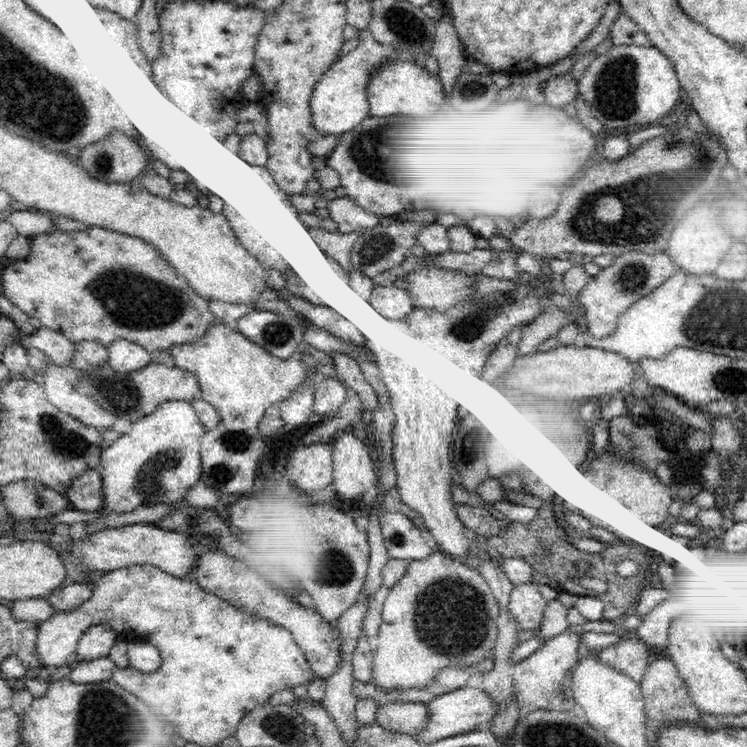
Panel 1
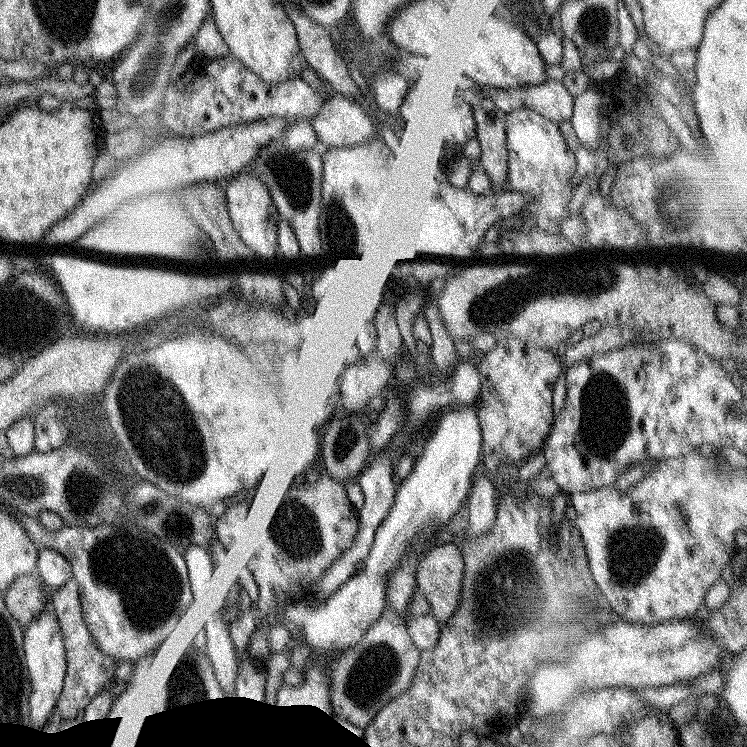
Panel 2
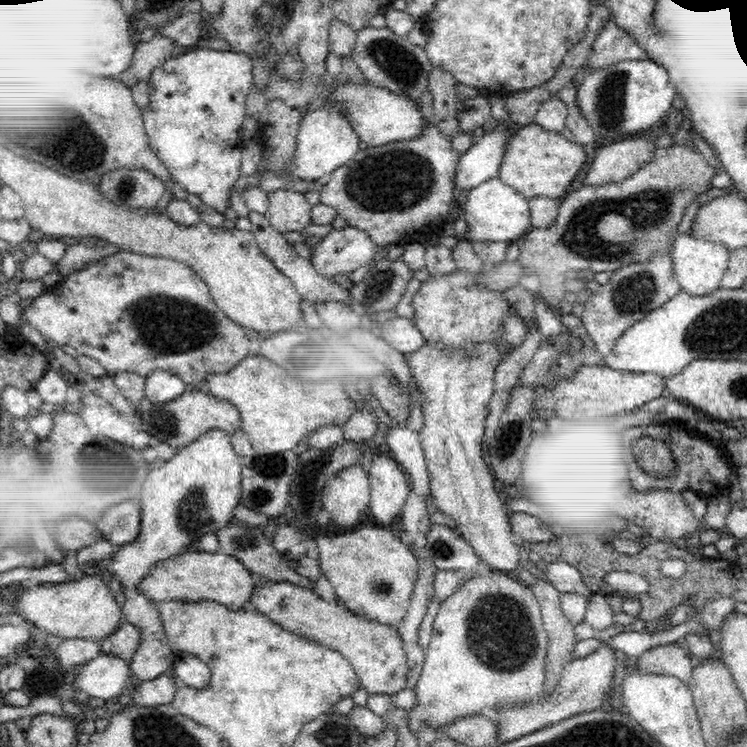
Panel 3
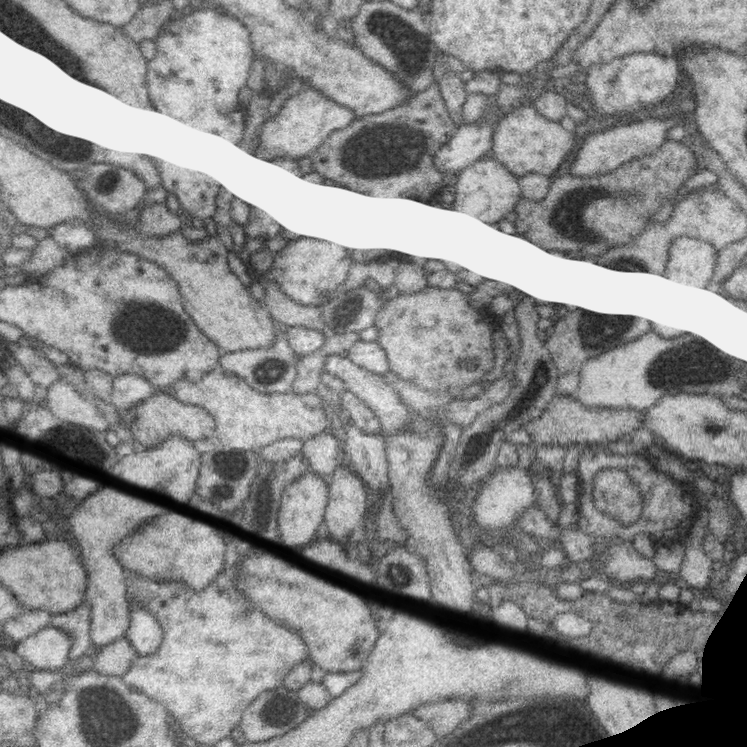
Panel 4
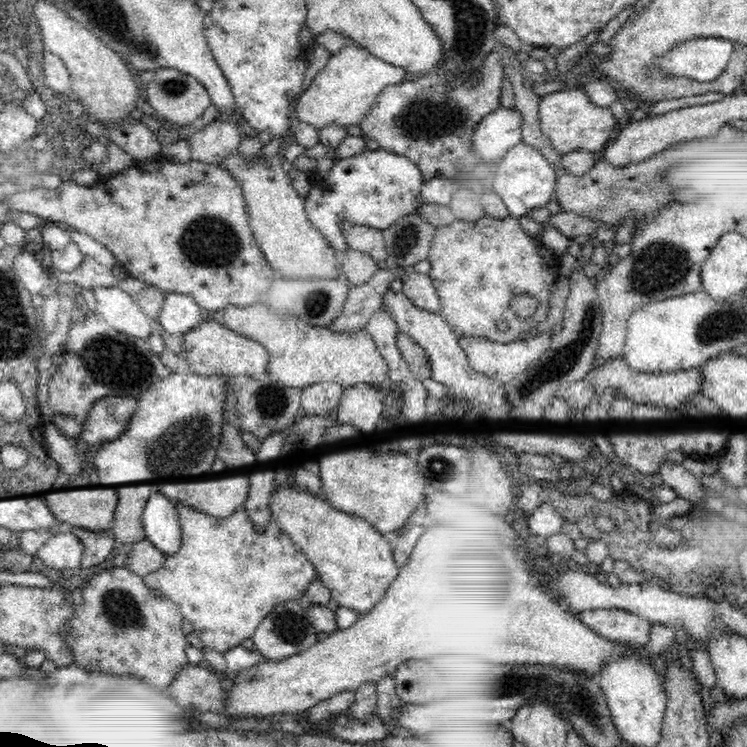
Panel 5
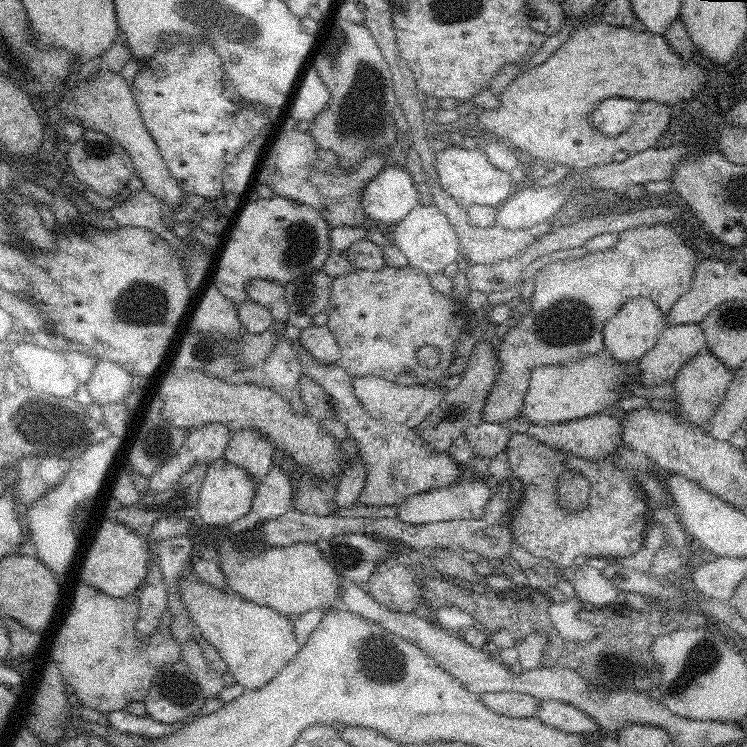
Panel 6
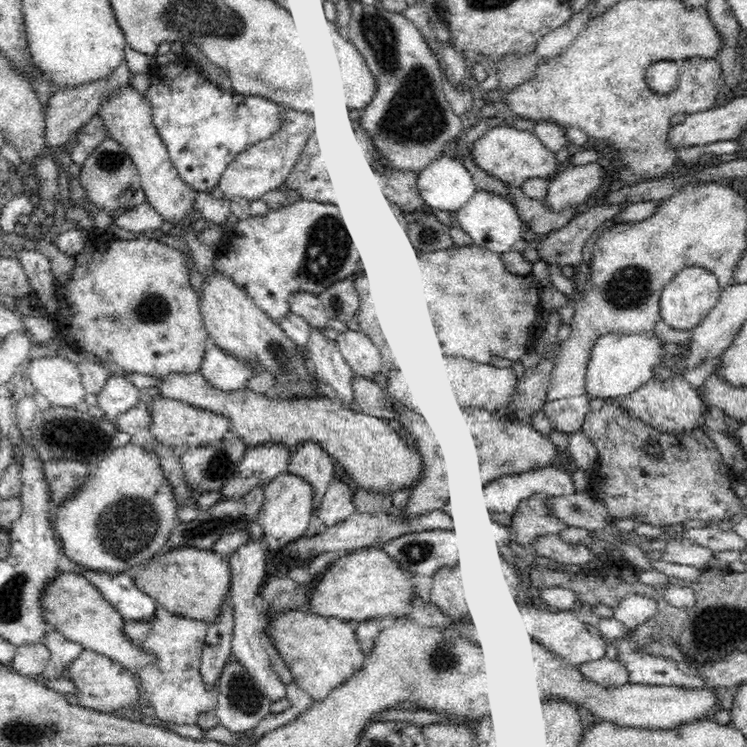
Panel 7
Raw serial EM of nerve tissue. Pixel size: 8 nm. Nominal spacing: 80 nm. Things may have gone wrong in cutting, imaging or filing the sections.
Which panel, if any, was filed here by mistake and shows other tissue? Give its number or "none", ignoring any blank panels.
2

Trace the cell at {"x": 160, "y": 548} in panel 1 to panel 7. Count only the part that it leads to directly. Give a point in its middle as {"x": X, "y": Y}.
{"x": 192, "y": 584}

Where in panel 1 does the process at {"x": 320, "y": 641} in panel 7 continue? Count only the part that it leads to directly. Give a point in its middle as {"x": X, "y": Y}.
{"x": 230, "y": 579}

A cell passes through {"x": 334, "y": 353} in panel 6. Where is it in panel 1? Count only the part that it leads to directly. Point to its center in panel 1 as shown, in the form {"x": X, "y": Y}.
{"x": 391, "y": 302}

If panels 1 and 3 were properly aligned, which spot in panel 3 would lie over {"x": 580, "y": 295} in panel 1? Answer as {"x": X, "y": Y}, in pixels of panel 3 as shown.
{"x": 588, "y": 311}

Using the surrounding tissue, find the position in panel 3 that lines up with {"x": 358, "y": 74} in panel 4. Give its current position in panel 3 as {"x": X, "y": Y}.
{"x": 358, "y": 101}

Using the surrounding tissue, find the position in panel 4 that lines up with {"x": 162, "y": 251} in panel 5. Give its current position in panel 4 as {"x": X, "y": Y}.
{"x": 107, "y": 343}

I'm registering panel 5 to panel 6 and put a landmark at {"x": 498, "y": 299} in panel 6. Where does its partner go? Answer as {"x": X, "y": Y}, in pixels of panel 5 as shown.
{"x": 593, "y": 245}

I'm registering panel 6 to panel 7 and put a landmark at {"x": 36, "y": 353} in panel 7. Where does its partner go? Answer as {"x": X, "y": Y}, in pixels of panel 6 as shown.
{"x": 24, "y": 340}

